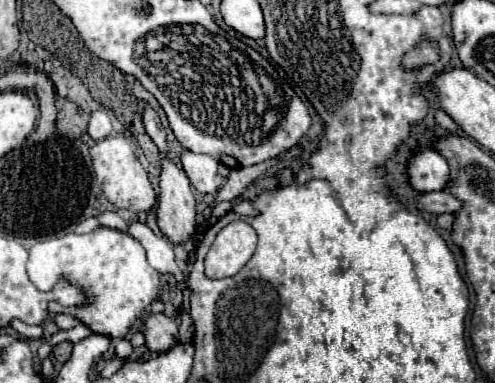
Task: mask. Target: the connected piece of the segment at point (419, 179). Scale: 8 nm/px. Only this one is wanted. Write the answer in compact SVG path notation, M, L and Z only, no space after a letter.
M419 150L409 162L409 182L419 192L445 190L447 182L451 182L451 170L447 160L435 150Z

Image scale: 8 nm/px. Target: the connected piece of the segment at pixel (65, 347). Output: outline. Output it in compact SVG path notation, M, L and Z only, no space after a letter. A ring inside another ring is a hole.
M63 342L63 344L59 344L59 346L55 346L53 348L53 358L59 362L59 364L65 364L67 362L67 358L71 356L71 342Z

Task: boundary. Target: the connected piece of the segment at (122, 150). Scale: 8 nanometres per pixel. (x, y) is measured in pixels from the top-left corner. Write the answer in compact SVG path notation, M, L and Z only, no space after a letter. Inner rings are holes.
M109 136L101 142L97 142L91 150L93 168L97 174L97 180L103 188L105 198L115 204L117 208L125 208L131 212L149 212L155 204L155 192L151 188L151 182L147 178L147 172L139 164L139 158L135 154L135 144L125 136Z

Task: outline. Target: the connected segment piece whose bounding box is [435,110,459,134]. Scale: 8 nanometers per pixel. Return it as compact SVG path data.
M439 110L439 112L435 114L435 120L437 120L437 122L439 122L439 126L441 126L441 128L445 128L449 134L457 134L457 130L459 130L459 128L457 128L457 124L449 118L449 114L447 114L447 112Z

